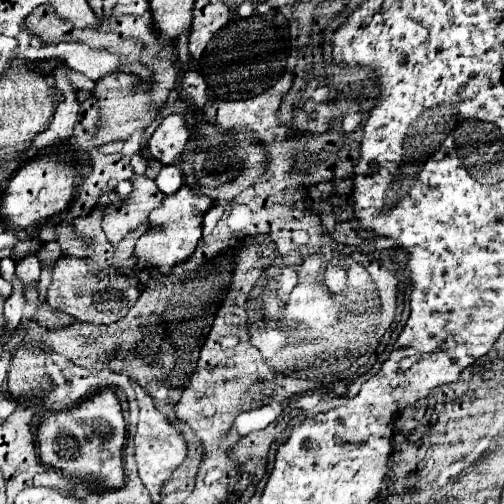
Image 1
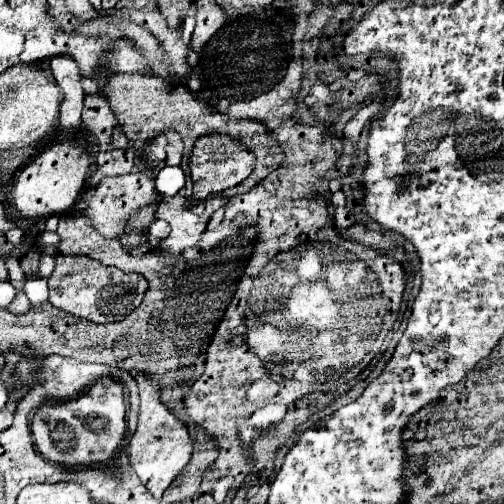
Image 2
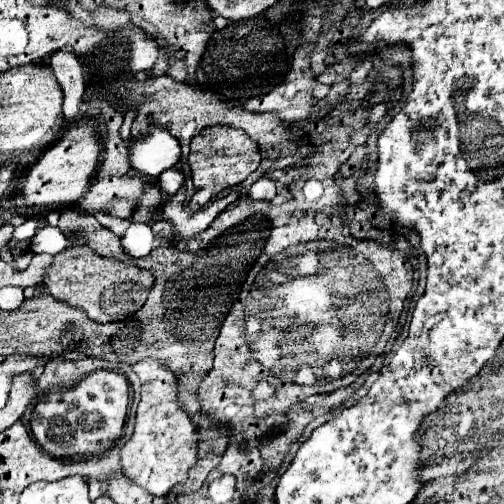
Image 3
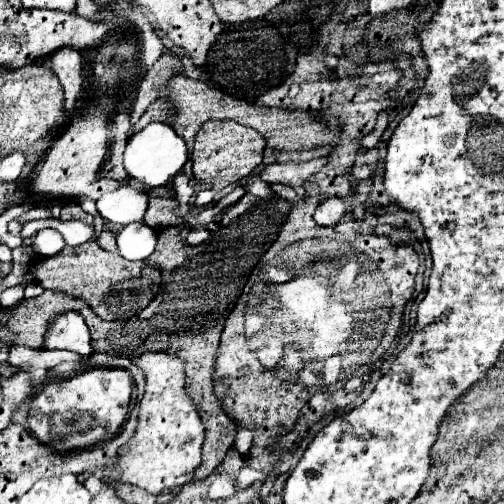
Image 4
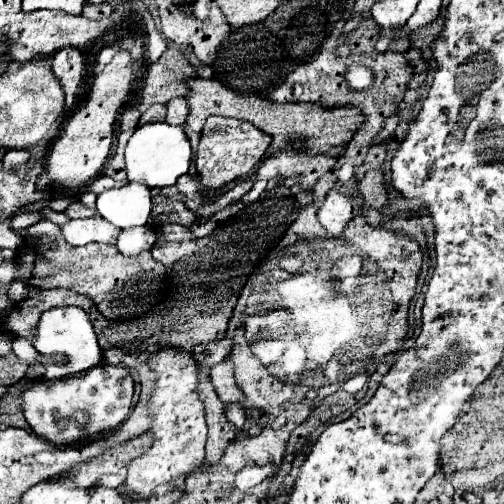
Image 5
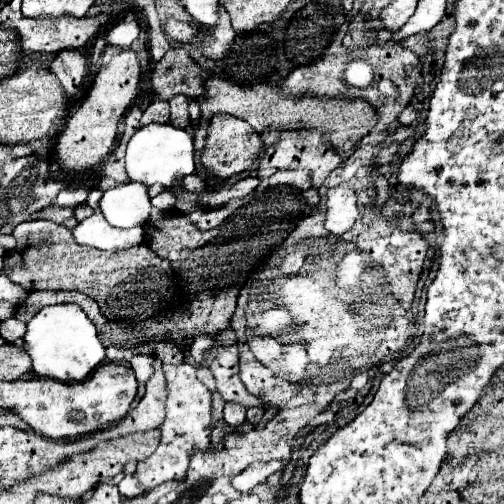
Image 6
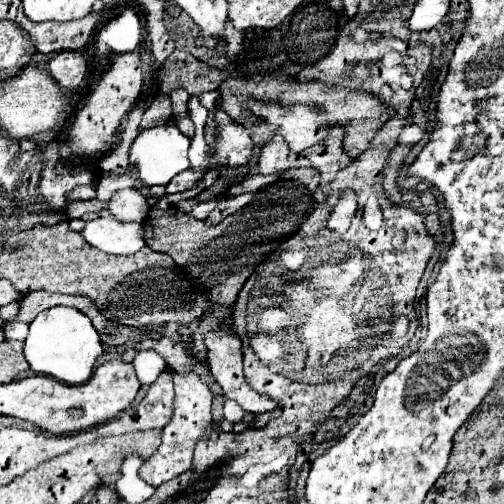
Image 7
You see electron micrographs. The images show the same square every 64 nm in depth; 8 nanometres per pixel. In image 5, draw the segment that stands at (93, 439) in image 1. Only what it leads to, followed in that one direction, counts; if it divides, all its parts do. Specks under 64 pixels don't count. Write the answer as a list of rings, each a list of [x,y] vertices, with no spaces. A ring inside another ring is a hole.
[[[96,366],[84,376],[48,380],[22,390],[22,408],[32,432],[50,444],[66,446],[86,442],[92,436],[112,434],[128,416],[134,394],[132,372],[126,366]]]

